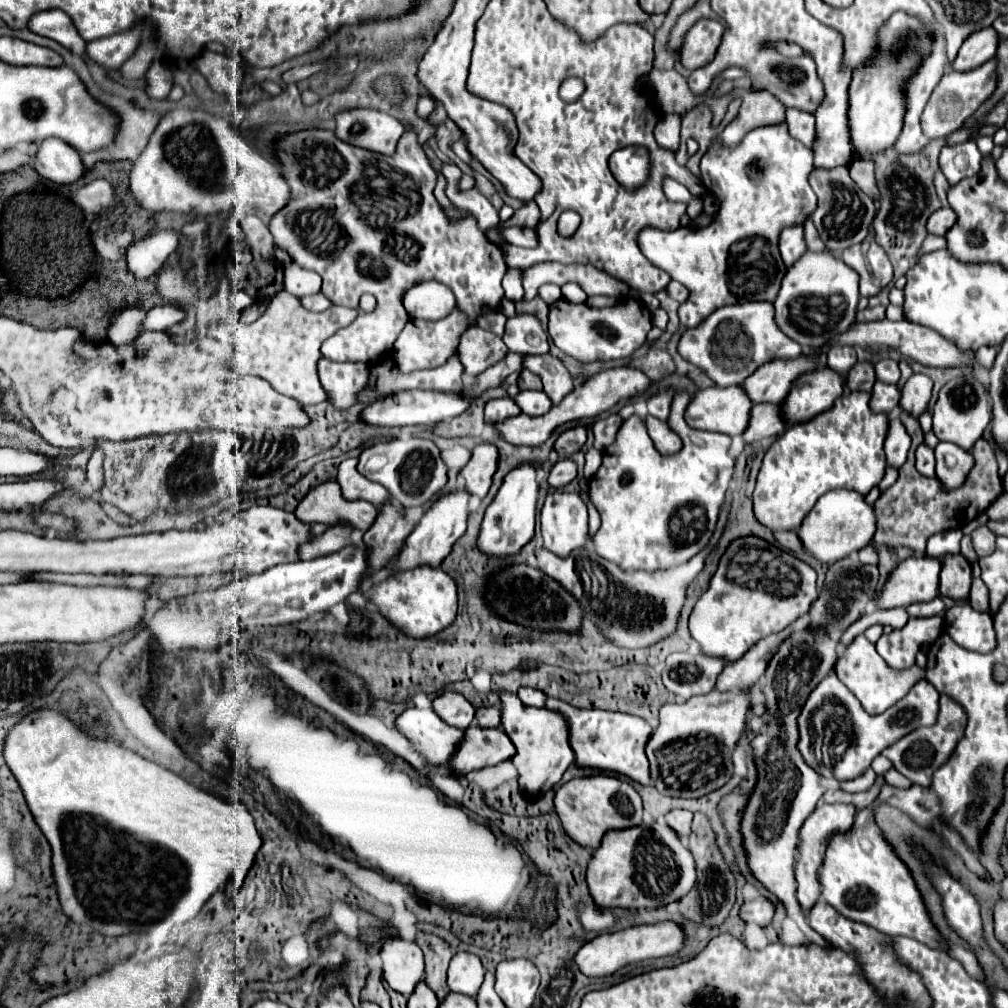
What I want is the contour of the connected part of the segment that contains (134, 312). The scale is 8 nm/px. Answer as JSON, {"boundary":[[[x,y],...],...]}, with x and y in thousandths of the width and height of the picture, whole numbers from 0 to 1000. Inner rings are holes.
{"boundary":[[[123,306],[123,308],[117,308],[109,319],[107,319],[107,337],[111,341],[125,341],[125,339],[131,339],[135,337],[135,331],[141,329],[141,319],[145,315],[145,308],[141,306]]]}

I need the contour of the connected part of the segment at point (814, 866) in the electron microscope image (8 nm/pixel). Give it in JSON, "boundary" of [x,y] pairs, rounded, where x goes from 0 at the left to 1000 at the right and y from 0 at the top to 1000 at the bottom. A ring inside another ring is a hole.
{"boundary":[[[815,798],[813,802],[810,802],[802,810],[798,819],[794,821],[794,839],[792,839],[794,849],[792,849],[790,857],[788,857],[788,863],[790,863],[790,875],[792,875],[792,893],[794,893],[798,905],[802,905],[808,899],[808,895],[812,893],[812,889],[813,889],[813,877],[812,877],[810,869],[812,869],[812,863],[815,859],[815,853],[817,853],[819,837],[827,829],[827,825],[833,827],[833,825],[843,823],[845,813],[847,813],[847,806],[849,804],[843,798]]]}

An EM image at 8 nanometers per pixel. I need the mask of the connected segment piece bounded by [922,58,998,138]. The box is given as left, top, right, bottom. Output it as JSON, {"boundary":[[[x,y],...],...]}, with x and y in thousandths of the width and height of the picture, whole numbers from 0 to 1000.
{"boundary":[[[984,58],[982,62],[962,71],[940,71],[925,91],[925,97],[921,99],[919,109],[915,113],[917,133],[921,137],[938,137],[940,133],[948,131],[954,125],[954,121],[958,121],[958,117],[962,117],[962,113],[966,113],[966,109],[970,109],[970,105],[974,105],[974,101],[978,101],[982,93],[986,93],[990,83],[988,67],[990,67],[990,58]]]}

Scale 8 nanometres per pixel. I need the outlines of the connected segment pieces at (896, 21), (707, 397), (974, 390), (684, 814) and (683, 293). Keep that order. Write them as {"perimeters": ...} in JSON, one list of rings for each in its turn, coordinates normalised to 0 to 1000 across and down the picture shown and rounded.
{"perimeters":[[[[889,12],[873,30],[871,56],[849,69],[843,81],[843,141],[851,155],[867,155],[887,145],[893,135],[897,119],[897,79],[907,73],[913,60],[919,56],[923,40],[915,30],[915,24],[897,14]]],[[[736,383],[694,387],[681,407],[681,419],[687,425],[736,433],[748,399]]],[[[956,371],[952,375],[944,375],[940,381],[935,383],[931,397],[925,405],[925,429],[931,433],[931,437],[948,438],[956,446],[962,446],[970,435],[974,435],[976,427],[984,419],[984,403],[978,389],[978,383],[964,371]]],[[[667,804],[667,806],[663,806],[659,810],[659,813],[669,825],[673,825],[673,831],[677,831],[677,833],[683,831],[685,817],[687,817],[687,806],[683,806],[683,804]]],[[[667,278],[665,284],[663,284],[663,292],[665,292],[669,298],[673,298],[675,302],[681,300],[681,296],[685,294],[685,290],[681,288],[681,284],[677,284],[675,280],[669,280],[669,278]]]]}

